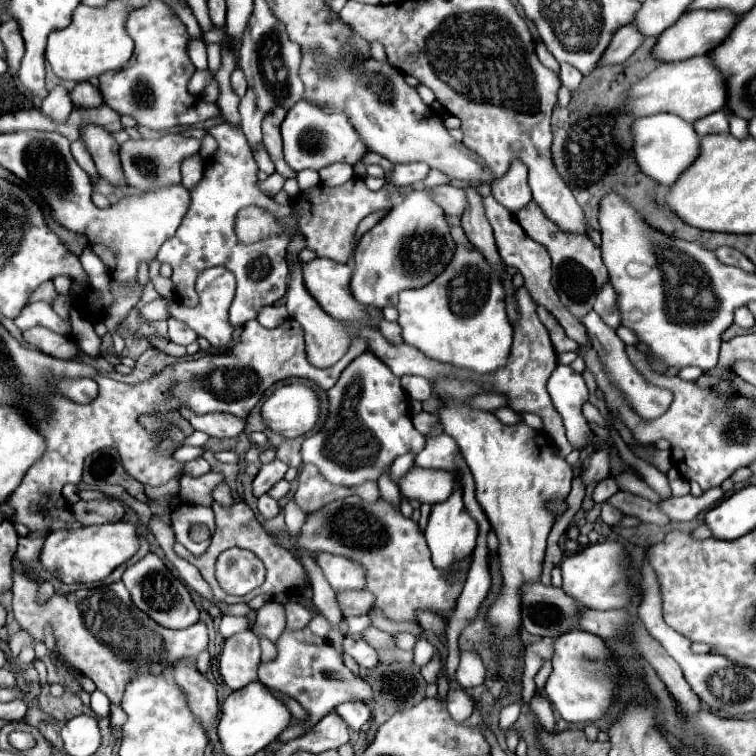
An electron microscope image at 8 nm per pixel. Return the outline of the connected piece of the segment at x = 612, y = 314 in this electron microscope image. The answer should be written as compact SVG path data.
M606 281L602 287L600 287L600 293L596 297L596 305L594 305L594 311L604 319L608 321L608 325L612 325L612 329L618 329L622 325L620 321L620 309L616 305L616 291L612 289L610 281Z

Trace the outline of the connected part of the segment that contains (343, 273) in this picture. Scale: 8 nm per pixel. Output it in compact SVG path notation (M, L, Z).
M320 257L304 263L304 283L328 315L340 321L364 321L368 307L352 297L350 277L352 269L346 263Z

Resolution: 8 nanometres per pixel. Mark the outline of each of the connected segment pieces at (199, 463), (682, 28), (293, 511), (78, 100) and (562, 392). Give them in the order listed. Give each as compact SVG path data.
M194 459L194 461L190 461L190 463L186 463L186 467L184 467L184 473L188 473L188 475L204 475L204 473L208 473L208 461L206 459Z
M698 9L698 11L688 11L672 27L668 27L658 37L654 55L658 57L660 63L690 59L690 57L696 57L696 55L706 55L706 53L710 53L716 45L720 45L728 37L728 31L732 31L738 21L740 21L740 15L736 15L736 13L728 11L728 9L716 9L716 11L700 11Z
M290 497L284 505L284 515L286 515L286 527L288 527L288 533L290 535L296 535L300 533L300 527L304 525L304 519L306 519L306 513L296 505L294 497Z
M88 81L86 83L78 83L70 91L70 97L72 97L72 105L74 107L100 107L100 105L104 105L102 93L96 87L92 87Z
M558 365L548 381L548 393L556 411L562 415L568 441L574 449L582 449L584 437L590 431L582 415L582 407L588 401L588 389L582 375L574 373L568 365Z

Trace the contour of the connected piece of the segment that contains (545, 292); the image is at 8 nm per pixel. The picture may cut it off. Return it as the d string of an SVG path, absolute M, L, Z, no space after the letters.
M484 197L482 205L486 211L486 219L494 229L494 237L496 237L496 245L498 245L498 253L500 253L502 261L510 263L524 275L524 287L532 293L532 299L538 305L544 305L558 319L558 323L564 327L564 331L570 339L574 339L578 345L590 345L588 333L586 333L582 321L578 317L572 317L572 313L568 313L568 309L564 309L564 305L560 305L560 297L556 297L556 291L552 289L552 281L550 281L552 279L552 263L548 257L548 251L542 245L538 245L536 241L532 241L524 233L520 223L514 219L514 215L508 213L508 209L504 209L502 205L498 205L498 201L494 197Z

